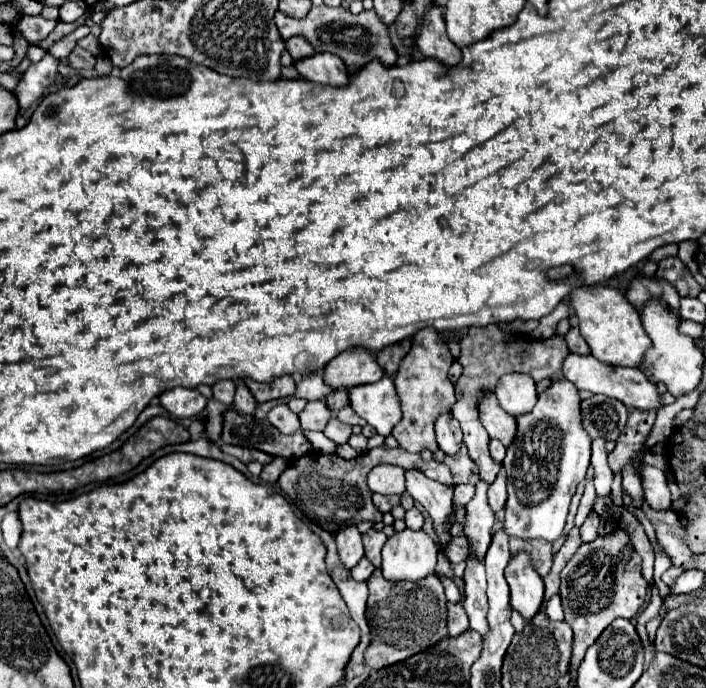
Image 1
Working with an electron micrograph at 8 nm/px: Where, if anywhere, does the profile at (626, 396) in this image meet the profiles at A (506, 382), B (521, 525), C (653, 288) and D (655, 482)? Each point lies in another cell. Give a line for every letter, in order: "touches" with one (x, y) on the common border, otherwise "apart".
A: apart
B: touches (571, 382)
C: apart
D: apart

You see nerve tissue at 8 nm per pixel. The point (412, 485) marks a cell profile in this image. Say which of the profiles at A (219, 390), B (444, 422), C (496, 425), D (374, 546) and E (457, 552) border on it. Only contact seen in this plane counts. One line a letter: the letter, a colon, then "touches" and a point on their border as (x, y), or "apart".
A: apart
B: apart
C: apart
D: apart
E: touches (446, 542)

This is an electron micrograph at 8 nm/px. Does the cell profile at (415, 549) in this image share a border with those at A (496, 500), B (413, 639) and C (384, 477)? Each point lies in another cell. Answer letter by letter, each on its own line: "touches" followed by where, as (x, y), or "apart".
A: apart
B: touches (403, 580)
C: apart

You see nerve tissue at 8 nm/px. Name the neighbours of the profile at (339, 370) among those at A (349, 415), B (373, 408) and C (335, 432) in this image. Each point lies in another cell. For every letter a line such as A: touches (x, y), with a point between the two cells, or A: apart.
A: apart
B: touches (365, 383)
C: apart

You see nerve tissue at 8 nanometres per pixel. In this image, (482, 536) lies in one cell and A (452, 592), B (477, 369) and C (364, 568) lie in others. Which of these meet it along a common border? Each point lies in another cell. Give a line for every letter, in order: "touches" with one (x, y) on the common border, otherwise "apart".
A: apart
B: touches (485, 481)
C: apart

